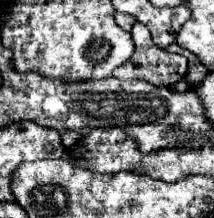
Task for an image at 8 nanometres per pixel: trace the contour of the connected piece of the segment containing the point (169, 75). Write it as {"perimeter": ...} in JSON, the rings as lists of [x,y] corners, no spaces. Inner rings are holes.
{"perimeter":[[[137,22],[131,30],[131,36],[135,42],[135,52],[123,66],[113,72],[115,78],[139,78],[153,86],[171,86],[187,74],[187,60],[179,54],[171,54],[155,46],[149,30],[143,24]]]}

